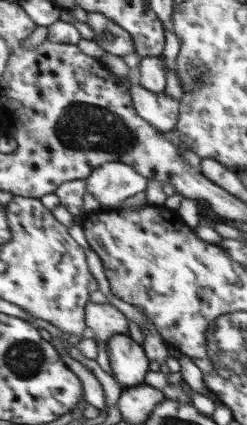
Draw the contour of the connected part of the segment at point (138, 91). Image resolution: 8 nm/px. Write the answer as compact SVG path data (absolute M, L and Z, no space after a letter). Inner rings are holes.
M142 84L133 85L133 100L142 117L150 121L164 135L171 134L181 117L181 102L168 94L154 93Z

